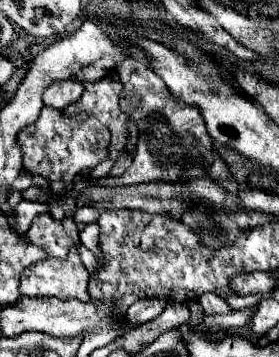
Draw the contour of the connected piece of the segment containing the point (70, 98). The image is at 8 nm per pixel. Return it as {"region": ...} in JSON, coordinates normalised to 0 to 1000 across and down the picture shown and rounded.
{"region":[[[211,224],[190,230],[161,258],[154,258],[154,291],[190,297],[190,303],[240,303],[254,286],[276,286],[297,263],[297,235],[290,230],[254,230],[254,224]]]}

